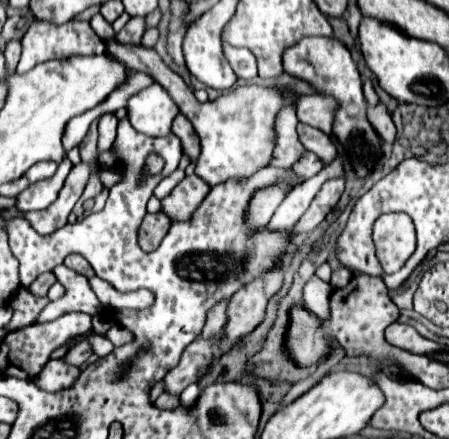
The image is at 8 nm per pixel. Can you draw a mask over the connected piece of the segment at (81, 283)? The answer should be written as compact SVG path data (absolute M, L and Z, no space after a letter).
M64 264L56 266L52 272L56 274L56 280L66 286L66 294L64 294L64 298L48 304L44 308L44 312L40 312L40 316L36 318L38 324L52 322L68 312L86 312L86 314L94 316L102 310L102 304L100 304L100 300L96 300L96 294L92 292L86 276L70 270Z

